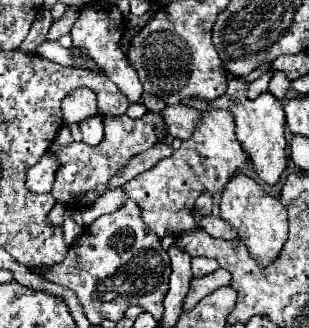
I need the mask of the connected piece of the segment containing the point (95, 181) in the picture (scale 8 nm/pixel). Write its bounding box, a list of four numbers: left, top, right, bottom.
[49,111,165,209]

